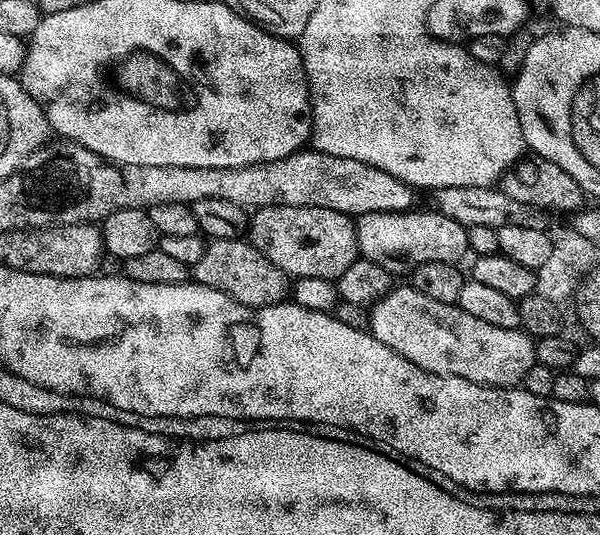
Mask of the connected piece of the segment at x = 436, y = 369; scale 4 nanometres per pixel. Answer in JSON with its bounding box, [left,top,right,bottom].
[370,283,536,387]

